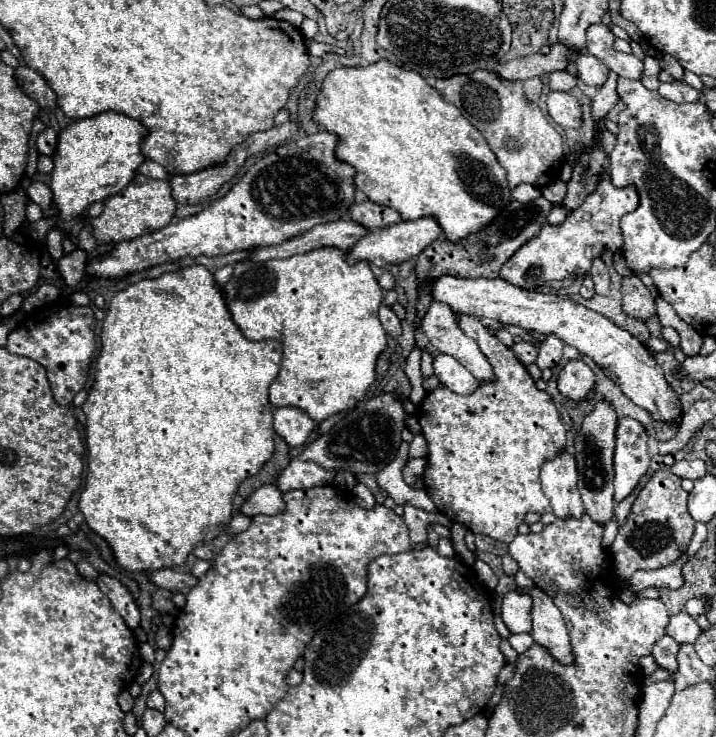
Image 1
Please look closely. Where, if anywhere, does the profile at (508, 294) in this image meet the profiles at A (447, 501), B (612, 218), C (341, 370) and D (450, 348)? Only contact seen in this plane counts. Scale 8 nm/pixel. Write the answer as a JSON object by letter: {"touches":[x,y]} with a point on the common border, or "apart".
{"A":{"touches":[471,315]},"B":{"touches":[521,287]},"C":"apart","D":{"touches":[445,304]}}

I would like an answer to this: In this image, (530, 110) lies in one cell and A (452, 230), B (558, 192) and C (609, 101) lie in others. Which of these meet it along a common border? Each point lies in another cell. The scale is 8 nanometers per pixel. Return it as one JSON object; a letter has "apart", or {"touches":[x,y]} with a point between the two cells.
{"A":{"touches":[477,130]},"B":{"touches":[550,184]},"C":"apart"}

